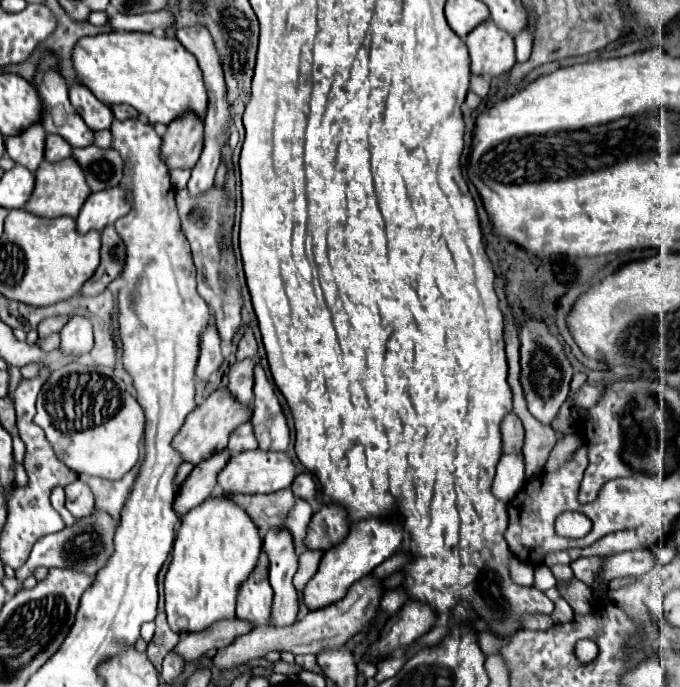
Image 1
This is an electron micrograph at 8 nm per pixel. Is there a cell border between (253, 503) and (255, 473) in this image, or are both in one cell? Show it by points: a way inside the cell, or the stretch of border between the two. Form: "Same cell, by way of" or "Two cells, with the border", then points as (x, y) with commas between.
Two cells, with the border (230, 496), (238, 494), (248, 495), (270, 493)

